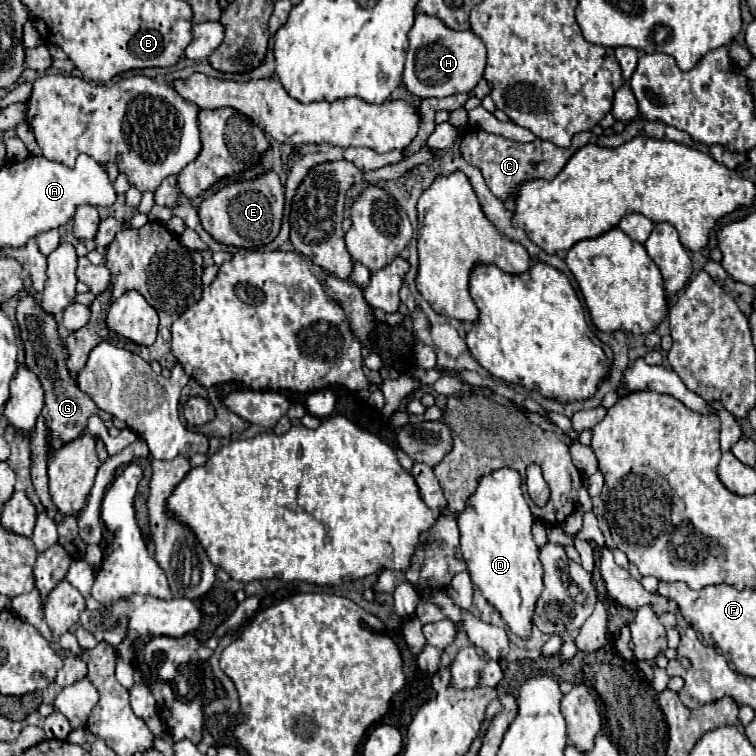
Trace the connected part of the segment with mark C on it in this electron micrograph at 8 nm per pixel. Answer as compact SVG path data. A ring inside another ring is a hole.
M469 129L461 141L461 155L481 169L485 183L493 191L493 195L497 195L501 201L513 201L517 197L517 189L523 183L533 181L533 179L551 181L559 175L559 171L565 167L565 163L577 149L581 149L583 145L589 145L589 143L607 145L607 141L609 141L607 137L595 137L593 133L585 131L585 133L577 133L573 137L571 147L557 147L543 139L535 139L533 143L515 143L511 139L485 133L481 129Z

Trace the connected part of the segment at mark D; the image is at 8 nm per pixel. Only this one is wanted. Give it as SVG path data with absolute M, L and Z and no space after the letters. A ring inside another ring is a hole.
M503 467L481 475L477 489L467 499L467 507L457 515L457 525L471 581L501 613L511 631L527 639L531 633L531 613L543 591L543 567L539 547L533 541L533 515L521 491L519 471Z

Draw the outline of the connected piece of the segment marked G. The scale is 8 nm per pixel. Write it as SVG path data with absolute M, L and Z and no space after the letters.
M35 297L19 299L17 323L19 323L21 339L23 339L23 345L25 345L25 363L27 363L29 369L33 369L39 375L41 385L45 389L45 409L47 409L45 417L47 417L47 425L51 429L51 445L57 449L59 445L79 437L83 433L83 429L87 427L87 419L93 413L97 413L105 421L105 425L109 427L111 425L111 415L97 409L95 403L69 377L67 367L65 367L67 351L61 347L57 321L39 307Z

